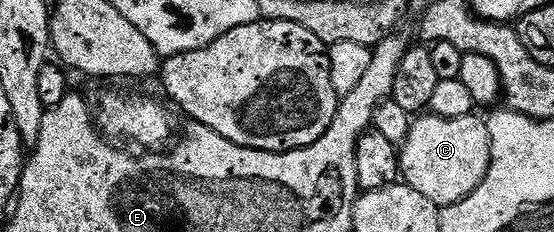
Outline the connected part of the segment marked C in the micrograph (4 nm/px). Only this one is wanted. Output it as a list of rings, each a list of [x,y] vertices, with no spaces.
[[[421,114],[416,117],[409,125],[409,133],[405,139],[405,143],[400,145],[399,155],[401,157],[401,175],[400,179],[404,183],[411,186],[411,190],[419,190],[419,194],[423,194],[423,198],[431,198],[431,202],[435,202],[437,207],[442,209],[451,206],[455,202],[459,202],[463,198],[467,198],[467,194],[471,194],[483,182],[483,178],[489,169],[491,160],[491,140],[489,138],[489,125],[484,119],[480,120],[480,115],[474,114],[464,116],[463,118],[439,118],[432,114]]]

